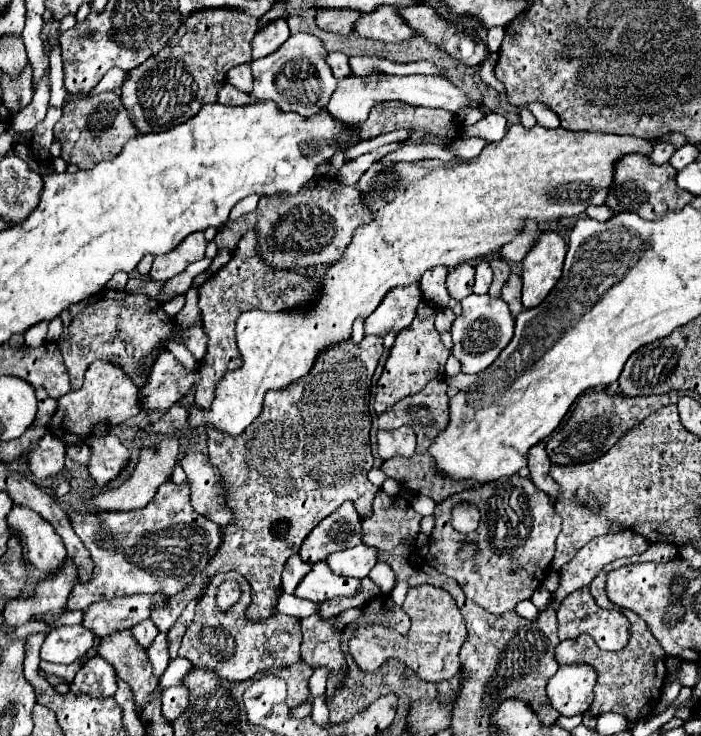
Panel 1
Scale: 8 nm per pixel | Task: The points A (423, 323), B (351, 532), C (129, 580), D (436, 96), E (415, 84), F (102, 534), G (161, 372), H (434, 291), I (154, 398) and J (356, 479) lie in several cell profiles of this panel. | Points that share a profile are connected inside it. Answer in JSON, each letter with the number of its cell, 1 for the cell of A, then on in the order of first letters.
{"A":1,"B":2,"C":3,"D":4,"E":4,"F":3,"G":5,"H":6,"I":5,"J":7}

